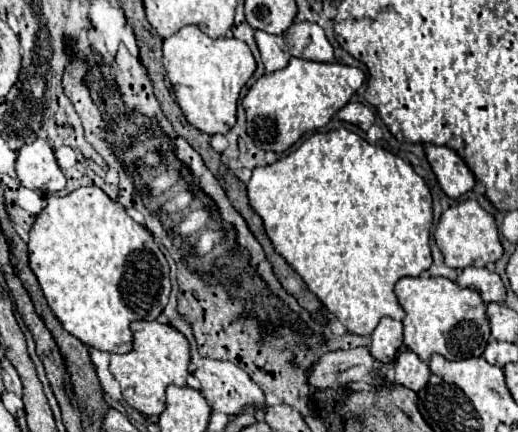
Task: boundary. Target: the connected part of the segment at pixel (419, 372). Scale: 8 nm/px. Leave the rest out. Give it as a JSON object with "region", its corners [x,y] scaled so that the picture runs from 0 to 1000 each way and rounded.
{"region":[[[778,815],[766,829],[763,847],[763,884],[793,898],[797,907],[809,907],[828,884],[828,843],[817,838],[801,815]]]}

